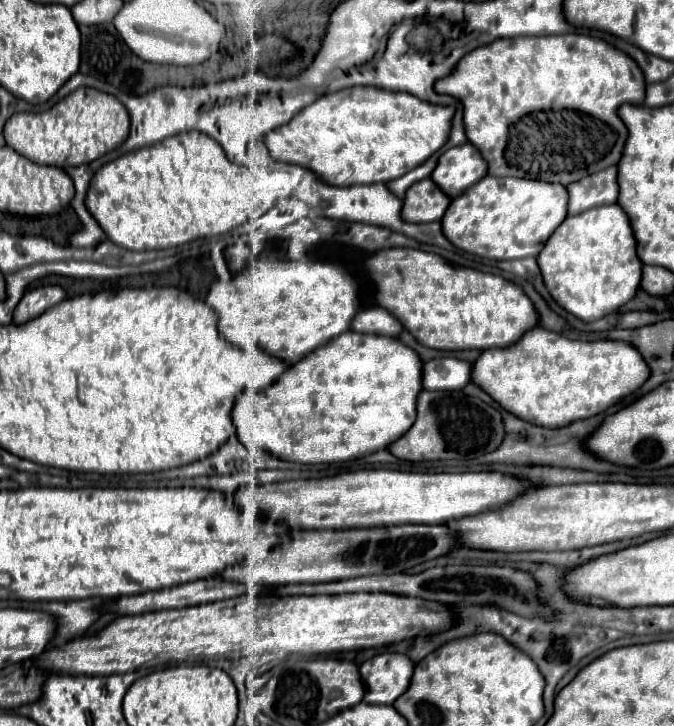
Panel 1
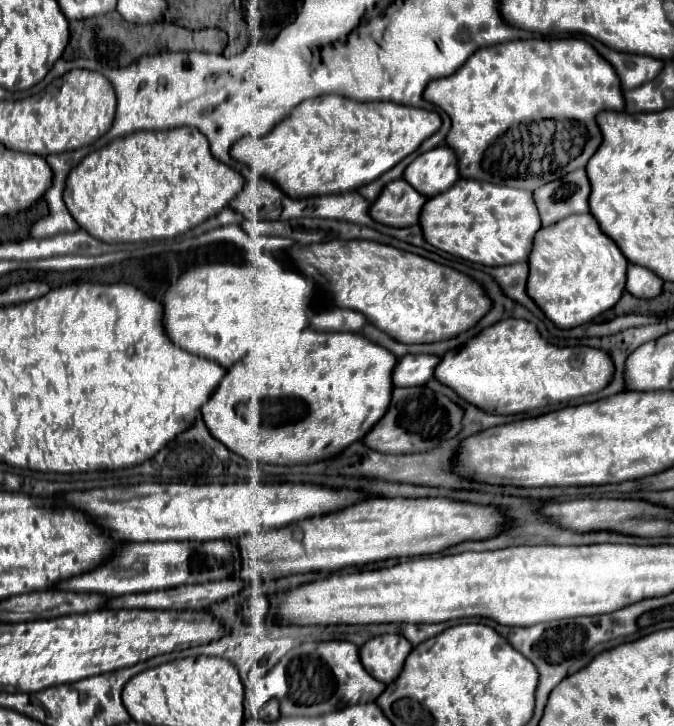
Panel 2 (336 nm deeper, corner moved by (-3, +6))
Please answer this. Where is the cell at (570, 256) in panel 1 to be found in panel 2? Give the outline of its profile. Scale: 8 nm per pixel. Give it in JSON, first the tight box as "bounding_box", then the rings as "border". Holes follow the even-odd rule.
{"bounding_box":[528,213,628,329],"border":[[[590,213],[572,215],[556,225],[542,227],[534,237],[528,263],[528,295],[560,329],[584,325],[608,311],[624,291],[628,269],[628,259],[616,241],[600,229],[598,221]]]}

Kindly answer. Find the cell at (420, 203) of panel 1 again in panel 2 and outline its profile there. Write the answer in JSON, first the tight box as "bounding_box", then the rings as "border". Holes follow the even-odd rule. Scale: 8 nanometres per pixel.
{"bounding_box":[370,179,424,227],"border":[[[396,179],[382,189],[370,207],[370,215],[374,221],[390,227],[410,227],[418,223],[424,203],[424,195],[416,193],[404,179]]]}

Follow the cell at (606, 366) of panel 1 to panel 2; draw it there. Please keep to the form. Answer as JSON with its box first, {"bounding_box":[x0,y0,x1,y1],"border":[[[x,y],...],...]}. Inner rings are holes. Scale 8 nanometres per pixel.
{"bounding_box":[436,319,614,415],"border":[[[504,319],[484,329],[460,351],[450,351],[436,367],[436,379],[486,413],[518,415],[552,403],[602,391],[614,377],[608,353],[594,347],[556,347],[526,319]]]}

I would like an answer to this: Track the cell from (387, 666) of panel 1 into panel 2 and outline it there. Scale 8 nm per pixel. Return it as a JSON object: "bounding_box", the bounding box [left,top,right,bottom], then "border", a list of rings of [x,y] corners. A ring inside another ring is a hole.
{"bounding_box":[360,635,412,685],"border":[[[378,635],[360,649],[364,669],[384,685],[390,685],[402,671],[412,645],[402,635]]]}

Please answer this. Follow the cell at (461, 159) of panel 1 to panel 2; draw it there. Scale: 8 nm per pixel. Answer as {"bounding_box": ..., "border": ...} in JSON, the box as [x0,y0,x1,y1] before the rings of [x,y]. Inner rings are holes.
{"bounding_box":[404,145,460,197],"border":[[[440,145],[418,155],[404,171],[404,179],[424,197],[436,197],[460,179],[458,159],[448,145]]]}

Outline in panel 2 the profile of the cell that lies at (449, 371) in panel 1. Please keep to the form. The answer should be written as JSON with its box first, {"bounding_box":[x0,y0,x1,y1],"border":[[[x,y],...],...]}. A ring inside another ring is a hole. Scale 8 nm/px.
{"bounding_box":[392,355,440,385],"border":[[[404,355],[398,359],[396,369],[392,373],[394,385],[426,385],[434,377],[434,369],[438,367],[438,363],[440,357],[436,355]]]}

